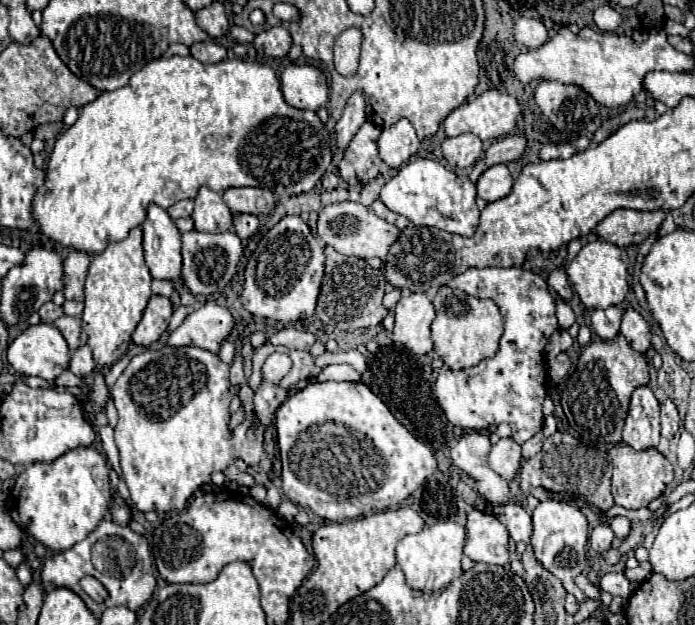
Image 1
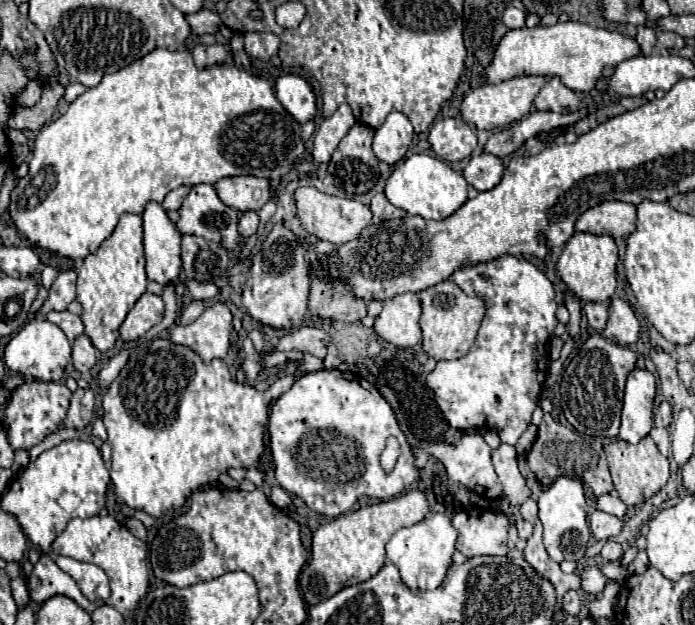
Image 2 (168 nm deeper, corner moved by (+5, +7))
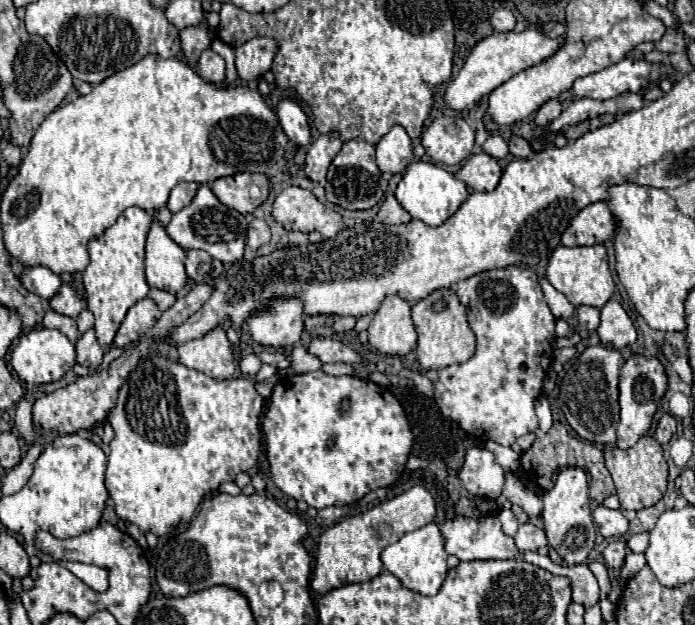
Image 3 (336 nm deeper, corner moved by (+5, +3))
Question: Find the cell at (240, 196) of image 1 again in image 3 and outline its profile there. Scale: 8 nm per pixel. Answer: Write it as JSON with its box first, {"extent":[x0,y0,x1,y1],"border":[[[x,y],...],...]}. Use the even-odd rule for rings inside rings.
{"extent":[212,174,268,214],"border":[[[232,174],[228,178],[218,178],[212,182],[212,192],[216,198],[242,214],[254,212],[268,198],[268,178],[264,174]]]}

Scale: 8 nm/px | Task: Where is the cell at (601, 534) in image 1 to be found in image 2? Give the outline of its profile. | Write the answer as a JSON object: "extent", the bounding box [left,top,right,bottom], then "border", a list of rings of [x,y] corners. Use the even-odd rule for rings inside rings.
{"extent":[590,510,622,540],"border":[[[596,510],[590,516],[590,532],[596,540],[610,540],[610,538],[618,536],[620,530],[622,530],[622,522],[616,516],[610,516],[600,510]]]}

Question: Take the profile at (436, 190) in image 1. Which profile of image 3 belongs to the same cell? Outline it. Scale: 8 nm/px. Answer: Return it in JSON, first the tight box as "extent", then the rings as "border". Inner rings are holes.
{"extent":[396,162,468,226],"border":[[[414,162],[404,172],[404,176],[396,188],[396,198],[404,206],[404,210],[410,212],[412,218],[422,220],[428,226],[440,226],[464,204],[464,200],[468,198],[468,188],[464,182],[456,180],[452,174],[448,174],[446,170],[442,170],[436,164]]]}

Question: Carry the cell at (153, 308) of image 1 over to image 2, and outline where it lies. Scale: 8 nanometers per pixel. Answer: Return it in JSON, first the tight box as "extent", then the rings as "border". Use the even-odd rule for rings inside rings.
{"extent":[120,294,164,342],"border":[[[142,294],[136,306],[128,312],[126,320],[120,326],[120,338],[124,342],[144,336],[152,326],[156,326],[164,316],[164,302],[156,294]]]}

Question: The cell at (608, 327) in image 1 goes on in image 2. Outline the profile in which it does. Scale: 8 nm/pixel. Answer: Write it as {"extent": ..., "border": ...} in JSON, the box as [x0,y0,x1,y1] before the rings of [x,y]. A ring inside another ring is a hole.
{"extent":[584,302,608,332],"border":[[[588,302],[584,304],[584,314],[588,318],[588,324],[602,332],[606,322],[608,322],[608,302],[600,302],[600,304],[594,304],[594,302]]]}

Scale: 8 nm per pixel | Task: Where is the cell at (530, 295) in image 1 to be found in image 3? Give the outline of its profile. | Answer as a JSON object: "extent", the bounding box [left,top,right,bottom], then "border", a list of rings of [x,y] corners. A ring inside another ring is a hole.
{"extent":[434,266,556,446],"border":[[[508,266],[480,272],[472,278],[458,282],[454,286],[454,292],[460,304],[468,308],[468,324],[476,336],[476,352],[464,364],[452,364],[438,370],[438,382],[434,384],[434,400],[440,406],[442,414],[458,422],[468,434],[498,442],[502,446],[512,446],[520,436],[538,428],[534,400],[542,392],[542,382],[552,362],[556,318],[552,316],[542,296],[538,276],[526,266]]]}

